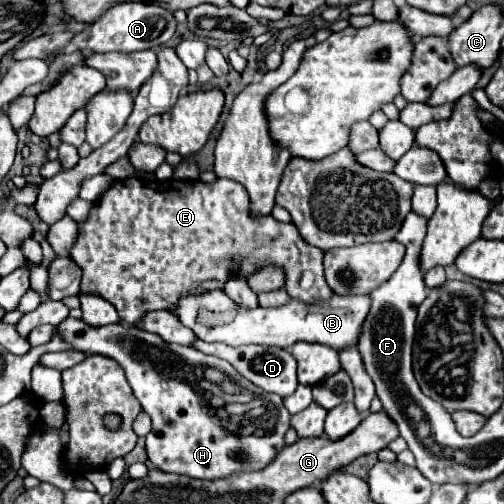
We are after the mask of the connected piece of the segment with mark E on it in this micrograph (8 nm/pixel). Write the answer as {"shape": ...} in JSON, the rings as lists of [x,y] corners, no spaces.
{"shape":[[[124,178],[124,180],[114,180],[112,188],[108,188],[108,192],[104,192],[104,196],[100,196],[98,202],[94,202],[88,218],[78,224],[78,240],[74,242],[74,246],[70,248],[70,258],[82,268],[82,282],[80,282],[80,292],[82,294],[96,294],[102,296],[104,300],[108,300],[120,314],[120,318],[128,324],[134,324],[136,320],[140,320],[146,312],[152,310],[174,310],[176,302],[182,294],[198,294],[204,290],[216,290],[216,288],[224,288],[226,280],[234,274],[242,274],[242,276],[250,276],[252,272],[256,272],[262,266],[268,264],[276,264],[282,266],[286,270],[286,290],[290,294],[290,298],[298,298],[302,302],[316,302],[316,300],[328,300],[328,296],[332,296],[334,292],[328,288],[326,280],[324,280],[324,270],[322,270],[322,256],[324,252],[316,246],[310,246],[308,242],[304,244],[304,238],[300,236],[300,232],[296,232],[294,224],[282,224],[278,220],[274,220],[272,216],[262,216],[262,218],[252,218],[248,212],[248,192],[242,184],[232,182],[232,180],[214,180],[214,182],[202,182],[202,180],[140,180],[140,178]]]}

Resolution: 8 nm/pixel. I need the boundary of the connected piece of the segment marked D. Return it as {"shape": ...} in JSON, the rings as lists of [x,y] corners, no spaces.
{"shape":[[[194,340],[192,346],[204,354],[228,360],[244,378],[248,378],[252,384],[260,386],[266,392],[274,392],[274,394],[280,394],[284,398],[284,396],[290,396],[298,386],[296,358],[284,348],[264,348],[264,346],[238,346],[238,348],[234,348],[234,346],[226,346],[222,342],[208,344],[202,340]]]}

